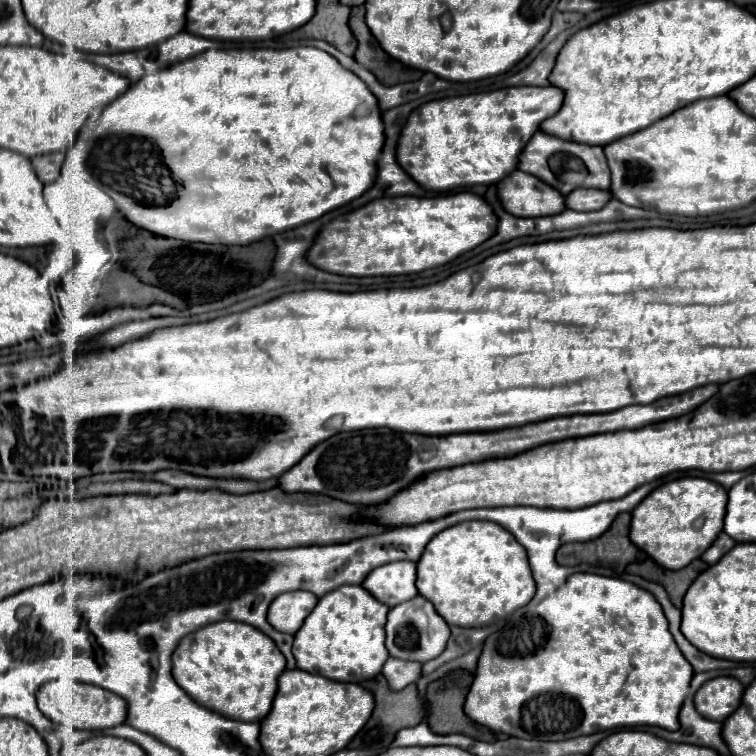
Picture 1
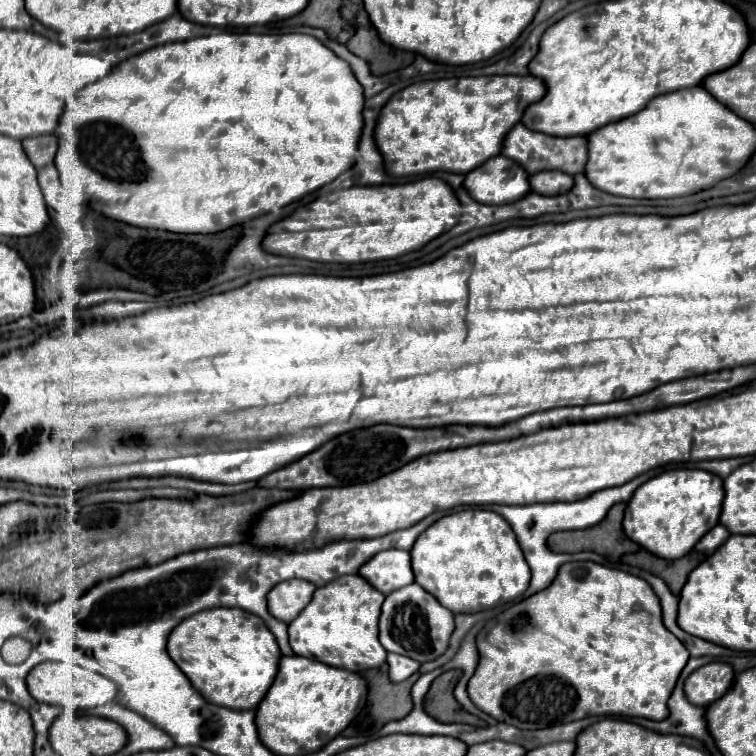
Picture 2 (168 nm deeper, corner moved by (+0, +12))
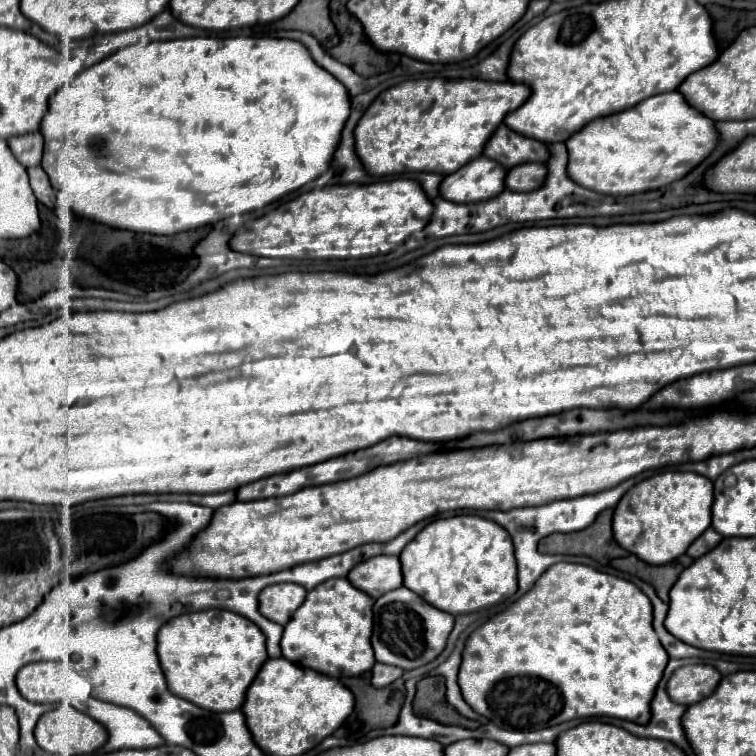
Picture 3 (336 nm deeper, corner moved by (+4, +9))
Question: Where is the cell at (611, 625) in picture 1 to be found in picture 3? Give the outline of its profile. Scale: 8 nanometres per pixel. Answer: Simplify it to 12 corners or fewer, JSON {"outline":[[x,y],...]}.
{"outline":[[556,563],[466,641],[502,729],[648,723],[668,665],[630,581]]}

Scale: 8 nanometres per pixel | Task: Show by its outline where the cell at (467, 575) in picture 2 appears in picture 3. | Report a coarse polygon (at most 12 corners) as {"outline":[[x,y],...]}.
{"outline":[[456,515],[400,553],[404,585],[452,615],[518,591],[498,523]]}

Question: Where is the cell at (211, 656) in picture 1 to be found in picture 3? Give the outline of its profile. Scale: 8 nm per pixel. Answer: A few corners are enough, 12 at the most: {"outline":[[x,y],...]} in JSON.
{"outline":[[224,609],[170,619],[172,693],[240,709],[268,661],[264,633]]}

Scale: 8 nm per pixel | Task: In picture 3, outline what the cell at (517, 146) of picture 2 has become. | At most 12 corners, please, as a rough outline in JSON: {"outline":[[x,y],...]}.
{"outline":[[506,125],[484,147],[484,155],[506,169],[546,163],[546,143]]}

